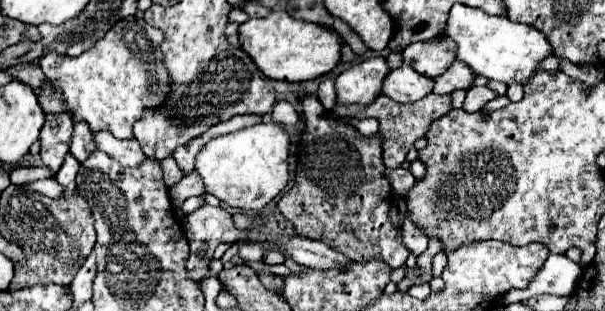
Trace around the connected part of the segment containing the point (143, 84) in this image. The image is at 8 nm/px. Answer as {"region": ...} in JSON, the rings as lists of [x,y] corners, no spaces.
{"region":[[[127,17],[111,27],[87,53],[79,57],[47,53],[39,61],[43,73],[47,73],[51,81],[59,81],[63,101],[67,101],[67,109],[71,109],[79,121],[87,121],[91,131],[109,131],[117,139],[131,139],[133,123],[139,121],[143,109],[159,109],[167,93],[171,93],[171,77],[167,79],[163,53],[159,49],[161,43],[163,31],[147,25],[143,19]]]}

